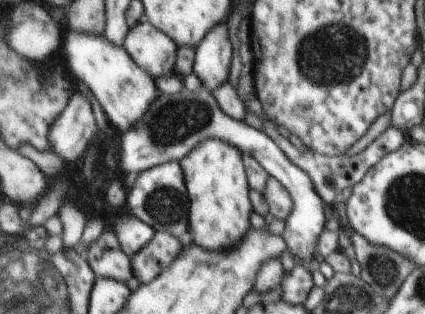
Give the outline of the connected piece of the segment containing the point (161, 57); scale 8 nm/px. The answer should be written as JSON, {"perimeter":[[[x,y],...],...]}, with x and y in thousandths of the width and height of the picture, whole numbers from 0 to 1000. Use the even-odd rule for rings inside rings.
{"perimeter":[[[344,61],[306,92],[289,153],[329,220],[351,232],[362,252],[414,239],[409,217],[419,146],[384,96],[367,92]]]}

